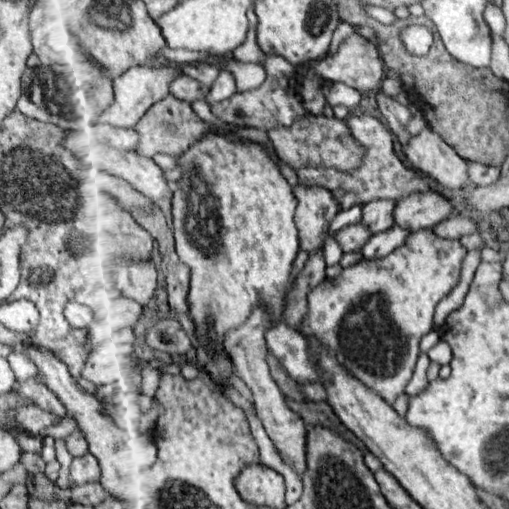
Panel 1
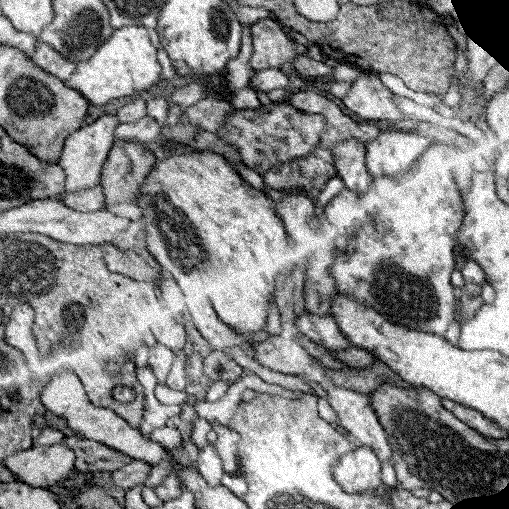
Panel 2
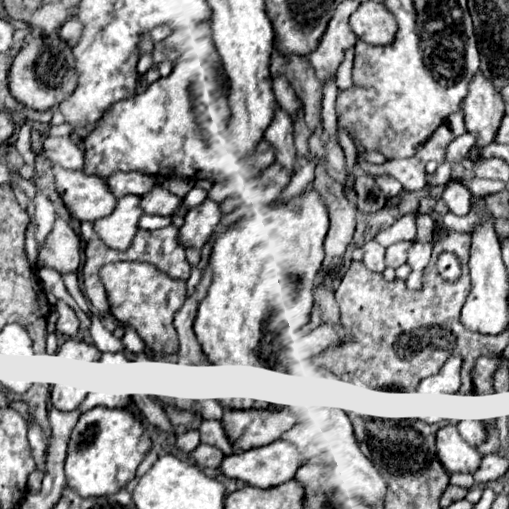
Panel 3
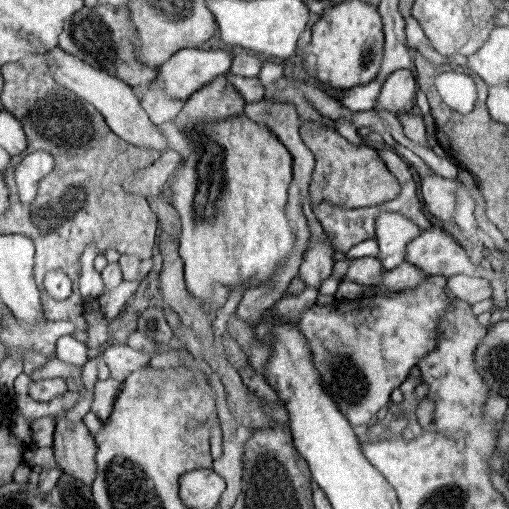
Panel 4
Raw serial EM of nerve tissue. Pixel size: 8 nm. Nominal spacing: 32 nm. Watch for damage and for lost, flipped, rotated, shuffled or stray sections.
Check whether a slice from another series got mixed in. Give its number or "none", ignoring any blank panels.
none

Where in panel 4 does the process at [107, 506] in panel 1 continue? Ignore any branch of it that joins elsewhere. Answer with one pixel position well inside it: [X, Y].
[48, 479]

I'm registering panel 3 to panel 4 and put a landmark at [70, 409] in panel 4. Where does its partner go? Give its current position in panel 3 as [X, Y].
[475, 144]

